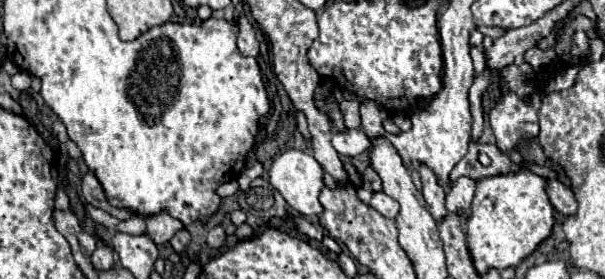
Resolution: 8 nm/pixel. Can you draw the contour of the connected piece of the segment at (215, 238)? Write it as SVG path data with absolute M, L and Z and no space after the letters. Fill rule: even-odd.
M218 224L218 226L214 226L214 228L208 232L206 244L208 244L210 248L220 248L220 246L224 244L224 240L226 240L226 234L224 234L224 226L222 226L222 224Z

